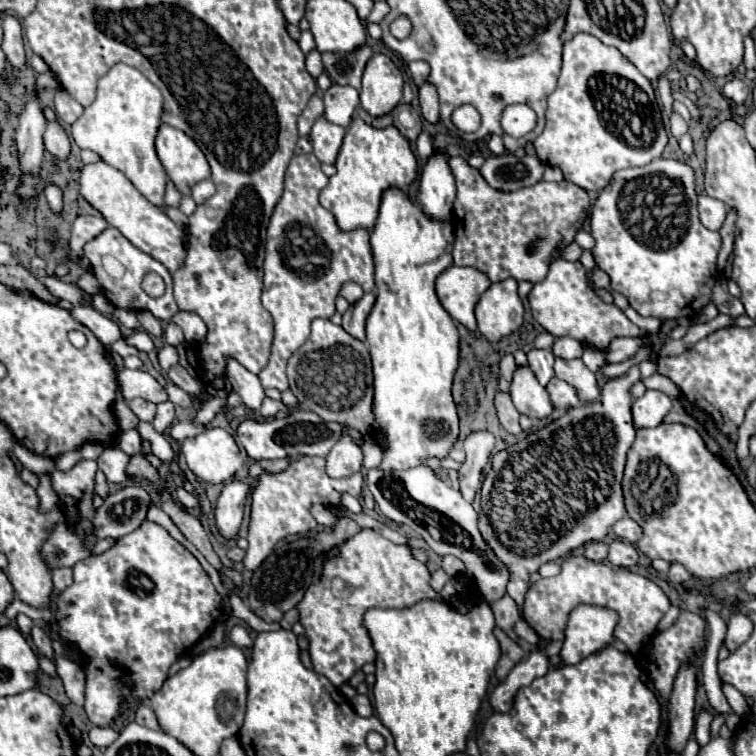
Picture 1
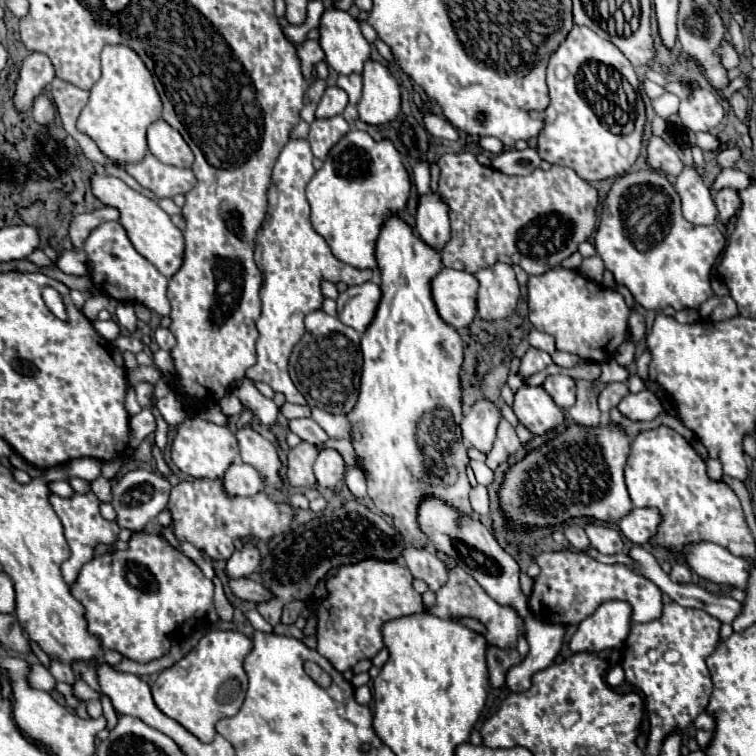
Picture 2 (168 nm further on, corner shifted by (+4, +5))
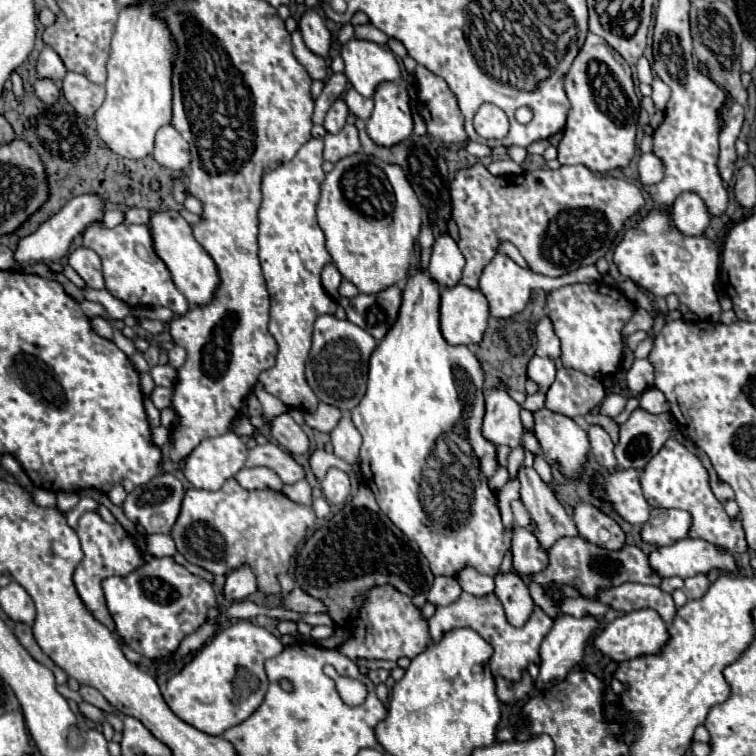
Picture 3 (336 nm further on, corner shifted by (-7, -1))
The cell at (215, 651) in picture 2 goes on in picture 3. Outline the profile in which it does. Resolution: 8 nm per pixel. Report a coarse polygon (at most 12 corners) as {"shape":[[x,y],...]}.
{"shape":[[228,625],[166,681],[164,701],[222,735],[258,709],[280,639]]}

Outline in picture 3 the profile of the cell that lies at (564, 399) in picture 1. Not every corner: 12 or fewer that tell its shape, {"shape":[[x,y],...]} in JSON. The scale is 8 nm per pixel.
{"shape":[[558,369],[550,411],[586,415],[606,397],[600,379]]}

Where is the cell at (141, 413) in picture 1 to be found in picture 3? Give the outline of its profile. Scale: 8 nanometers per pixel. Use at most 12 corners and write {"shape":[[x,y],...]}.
{"shape":[[154,387],[150,399],[156,409],[170,407],[172,389]]}

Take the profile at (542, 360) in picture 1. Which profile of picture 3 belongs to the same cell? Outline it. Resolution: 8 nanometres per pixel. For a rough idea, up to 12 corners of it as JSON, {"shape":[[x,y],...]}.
{"shape":[[534,355],[528,377],[538,387],[554,383],[556,367],[550,357]]}

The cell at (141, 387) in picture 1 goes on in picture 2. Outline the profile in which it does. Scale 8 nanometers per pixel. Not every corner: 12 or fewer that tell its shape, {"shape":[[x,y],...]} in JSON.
{"shape":[[175,391],[157,399],[157,411],[169,425],[179,425],[187,413]]}

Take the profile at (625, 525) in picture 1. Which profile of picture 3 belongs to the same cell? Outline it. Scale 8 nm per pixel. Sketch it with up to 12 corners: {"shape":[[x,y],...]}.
{"shape":[[652,509],[640,537],[654,547],[688,537],[692,517]]}

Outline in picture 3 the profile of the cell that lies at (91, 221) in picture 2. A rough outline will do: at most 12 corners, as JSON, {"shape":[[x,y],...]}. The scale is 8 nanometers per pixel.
{"shape":[[128,209],[124,223],[146,225],[150,219],[148,209]]}

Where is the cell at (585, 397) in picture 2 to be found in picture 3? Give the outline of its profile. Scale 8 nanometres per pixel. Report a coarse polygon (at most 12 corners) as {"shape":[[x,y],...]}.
{"shape":[[588,425],[592,453],[608,471],[616,469],[614,443],[600,425]]}

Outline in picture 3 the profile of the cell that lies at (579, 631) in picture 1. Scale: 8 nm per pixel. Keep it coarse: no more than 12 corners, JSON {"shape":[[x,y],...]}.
{"shape":[[654,609],[616,617],[594,647],[614,661],[658,653],[668,641]]}

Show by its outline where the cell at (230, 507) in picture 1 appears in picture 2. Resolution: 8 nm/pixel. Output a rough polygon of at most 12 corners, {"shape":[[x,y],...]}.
{"shape":[[233,463],[225,471],[229,495],[255,495],[263,479],[255,467]]}

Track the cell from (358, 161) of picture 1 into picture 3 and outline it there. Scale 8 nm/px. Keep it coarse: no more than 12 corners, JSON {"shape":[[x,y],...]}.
{"shape":[[344,157],[316,207],[368,295],[408,277],[422,223],[404,171]]}

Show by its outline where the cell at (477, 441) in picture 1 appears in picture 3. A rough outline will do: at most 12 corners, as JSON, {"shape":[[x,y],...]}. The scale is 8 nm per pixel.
{"shape":[[506,391],[486,397],[484,439],[514,449],[520,405]]}

